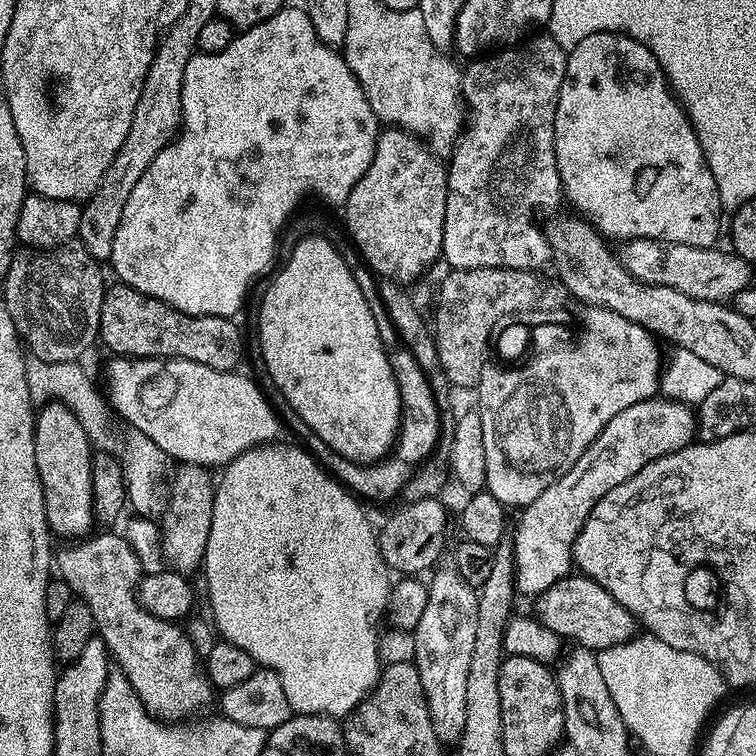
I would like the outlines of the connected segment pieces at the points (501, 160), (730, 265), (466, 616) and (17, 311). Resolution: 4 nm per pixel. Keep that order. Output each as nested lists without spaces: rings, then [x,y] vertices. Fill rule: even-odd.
[[[550,38],[543,39],[529,39],[524,42],[529,44],[521,43],[497,51],[492,54],[497,56],[489,60],[473,59],[469,63],[472,65],[463,69],[462,99],[470,109],[470,123],[455,141],[446,164],[448,193],[442,260],[449,264],[449,269],[513,268],[531,272],[540,270],[548,256],[553,255],[548,237],[544,235],[541,225],[536,225],[536,212],[555,213],[560,200],[562,204],[565,199],[564,185],[560,182],[554,154],[554,118],[568,65],[568,52],[558,42]]]
[[[630,240],[621,248],[624,249],[618,252],[618,259],[635,280],[641,280],[644,284],[673,288],[695,300],[728,302],[731,301],[732,297],[737,296],[741,290],[753,283],[754,268],[732,250],[719,252],[719,247],[716,246],[699,248],[685,244],[668,244],[664,240]]]
[[[453,555],[442,556],[436,566],[431,573],[432,580],[428,582],[426,608],[418,626],[412,631],[412,660],[422,678],[434,732],[438,734],[441,743],[454,744],[465,729],[467,675],[477,638],[479,593],[457,571]]]
[[[61,246],[55,250],[20,250],[13,255],[10,270],[2,278],[2,298],[6,302],[6,310],[10,310],[16,335],[33,357],[44,359],[46,362],[70,363],[79,361],[80,355],[92,343],[97,343],[102,302],[106,291],[104,272],[100,268],[103,268],[101,261],[93,258],[80,246]]]

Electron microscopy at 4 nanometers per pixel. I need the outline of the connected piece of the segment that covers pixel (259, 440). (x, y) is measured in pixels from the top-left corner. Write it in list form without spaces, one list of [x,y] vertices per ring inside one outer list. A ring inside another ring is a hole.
[[[113,357],[106,370],[108,380],[108,392],[106,391],[111,409],[119,414],[129,423],[128,426],[133,430],[138,430],[148,436],[160,450],[162,450],[169,459],[180,464],[194,464],[200,467],[217,468],[224,467],[234,458],[243,454],[246,450],[260,447],[263,444],[273,443],[279,436],[278,426],[280,419],[276,410],[267,400],[265,391],[250,378],[238,375],[237,371],[218,371],[213,367],[205,366],[200,362],[194,362],[192,359],[178,359],[176,357]]]

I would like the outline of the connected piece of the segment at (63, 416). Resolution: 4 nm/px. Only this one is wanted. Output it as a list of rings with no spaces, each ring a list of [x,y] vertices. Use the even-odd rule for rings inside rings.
[[[45,403],[35,413],[35,417],[34,458],[38,462],[38,474],[44,491],[46,522],[52,530],[53,537],[65,536],[68,539],[65,541],[79,541],[93,531],[92,524],[94,525],[92,514],[92,458],[94,449],[87,438],[86,431],[82,428],[82,423],[78,422],[78,418],[64,403]]]

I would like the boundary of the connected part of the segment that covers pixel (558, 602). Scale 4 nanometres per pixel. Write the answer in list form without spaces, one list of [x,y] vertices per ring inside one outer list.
[[[569,574],[554,582],[554,586],[540,593],[535,604],[541,624],[557,632],[565,641],[576,640],[572,642],[581,648],[599,650],[625,644],[638,632],[638,621],[632,612],[626,610],[626,606],[613,598],[598,581],[583,574]]]

